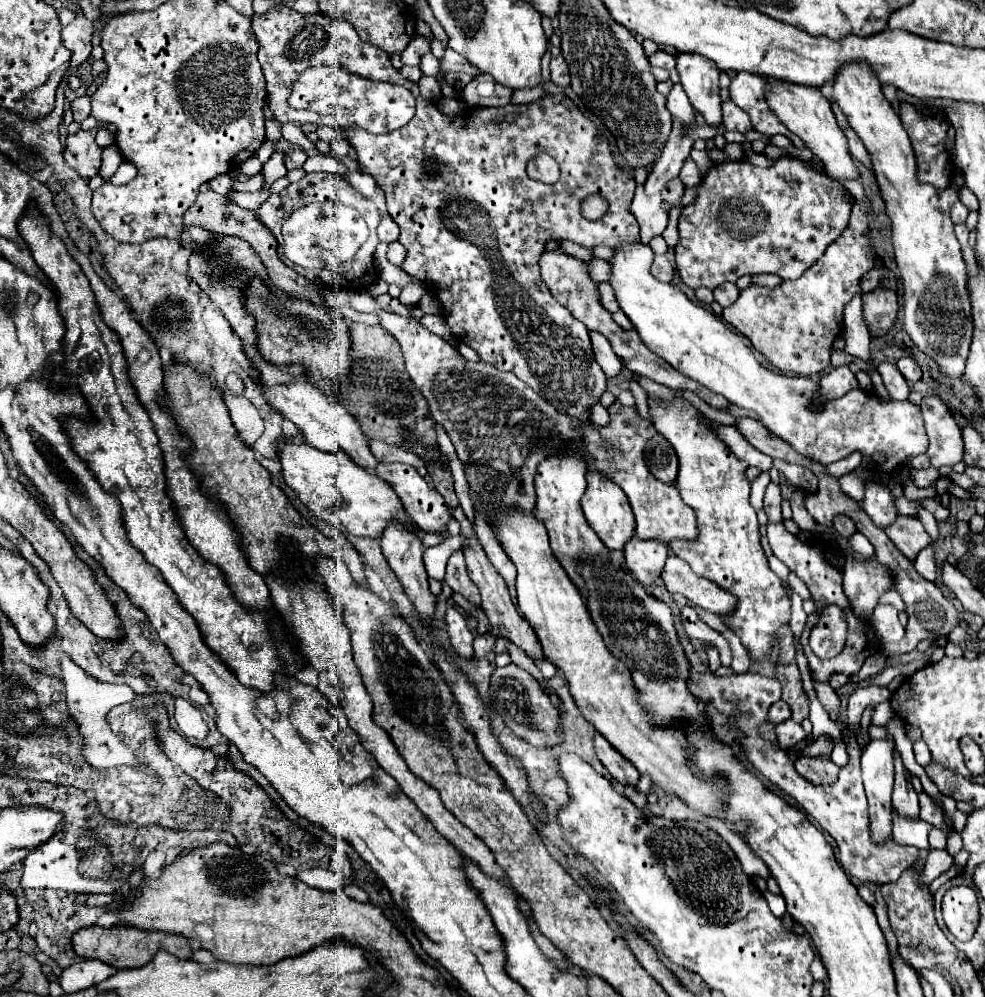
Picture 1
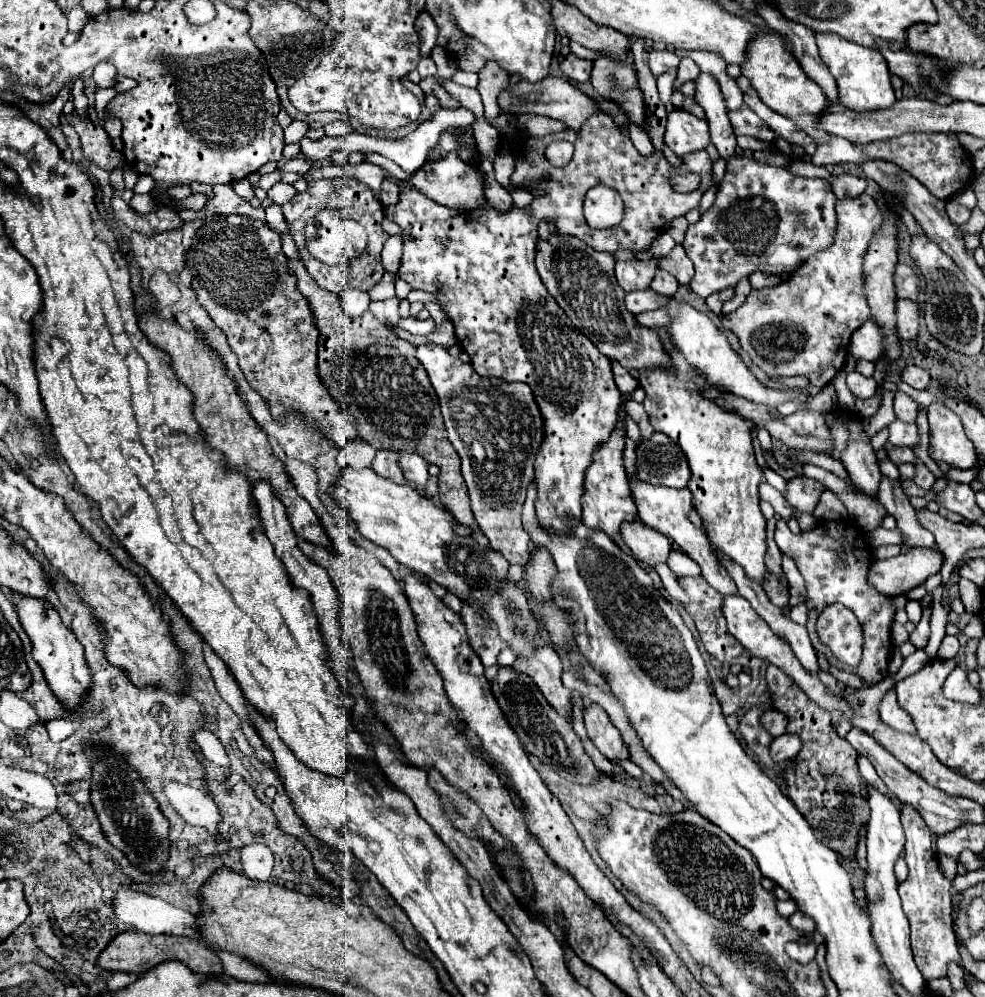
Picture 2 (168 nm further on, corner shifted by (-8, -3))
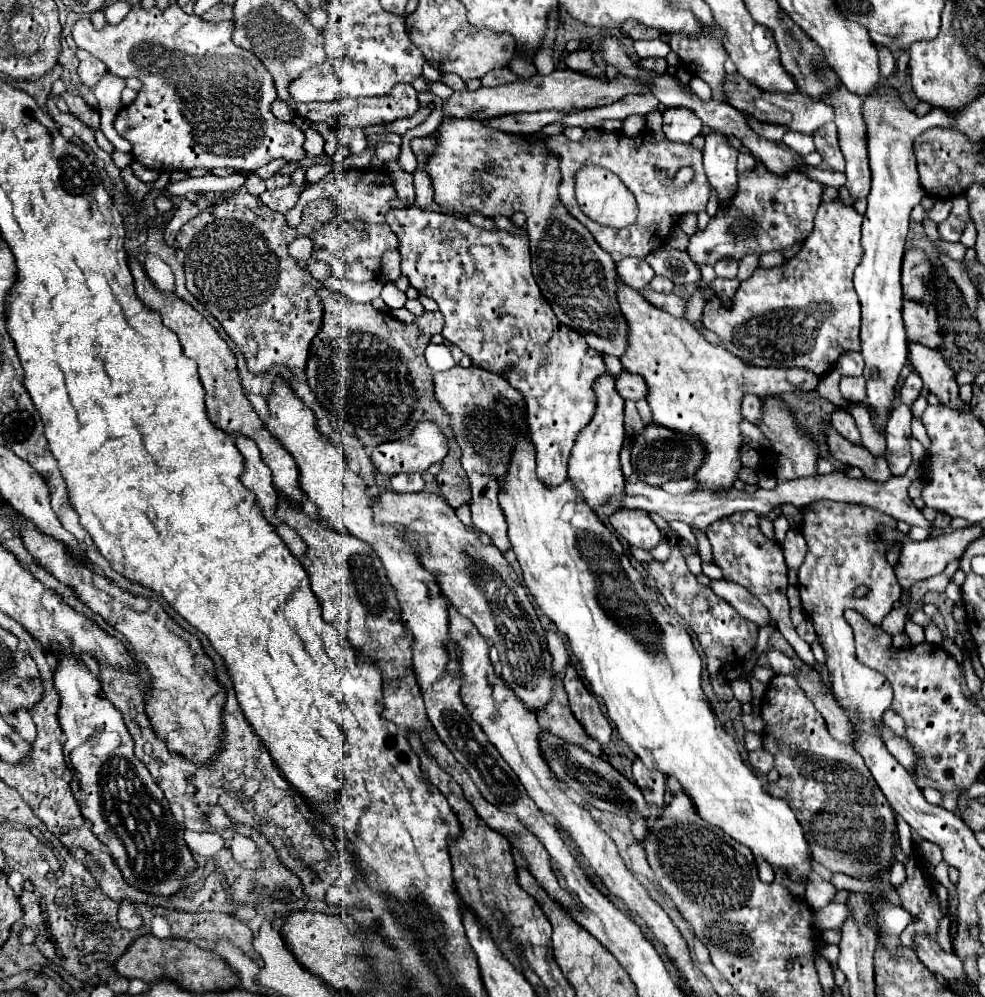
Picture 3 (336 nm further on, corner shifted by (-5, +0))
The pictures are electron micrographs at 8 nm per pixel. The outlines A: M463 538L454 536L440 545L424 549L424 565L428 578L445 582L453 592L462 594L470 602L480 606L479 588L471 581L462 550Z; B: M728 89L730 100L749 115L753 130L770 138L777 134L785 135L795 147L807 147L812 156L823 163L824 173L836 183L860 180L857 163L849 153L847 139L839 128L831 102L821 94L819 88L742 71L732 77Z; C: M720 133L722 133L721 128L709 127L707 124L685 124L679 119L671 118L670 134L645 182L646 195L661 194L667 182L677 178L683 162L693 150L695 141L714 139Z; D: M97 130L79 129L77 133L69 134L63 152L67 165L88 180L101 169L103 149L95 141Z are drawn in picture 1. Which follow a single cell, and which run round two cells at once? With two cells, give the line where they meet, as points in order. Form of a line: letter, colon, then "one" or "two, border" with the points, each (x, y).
A: two, border (460, 551), (456, 550), (447, 559), (443, 577), (444, 581)
B: two, border (766, 78), (765, 101), (768, 108), (789, 130), (802, 140), (805, 146)
C: one
D: one

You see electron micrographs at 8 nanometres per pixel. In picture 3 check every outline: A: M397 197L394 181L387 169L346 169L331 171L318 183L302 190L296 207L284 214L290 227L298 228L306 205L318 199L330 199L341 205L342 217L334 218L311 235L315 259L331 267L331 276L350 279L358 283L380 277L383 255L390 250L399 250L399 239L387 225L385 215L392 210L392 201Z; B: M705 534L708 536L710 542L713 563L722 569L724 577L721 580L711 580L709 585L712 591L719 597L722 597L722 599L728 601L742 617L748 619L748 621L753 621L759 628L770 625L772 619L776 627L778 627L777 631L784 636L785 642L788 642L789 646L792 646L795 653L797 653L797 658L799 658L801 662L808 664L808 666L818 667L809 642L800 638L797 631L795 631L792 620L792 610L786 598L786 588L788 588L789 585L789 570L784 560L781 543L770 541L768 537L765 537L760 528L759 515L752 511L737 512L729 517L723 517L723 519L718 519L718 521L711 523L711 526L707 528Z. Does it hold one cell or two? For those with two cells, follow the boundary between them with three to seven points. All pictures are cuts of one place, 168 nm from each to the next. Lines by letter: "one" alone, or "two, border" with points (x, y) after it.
A: one
B: two, border (723, 579), (743, 586), (764, 607), (771, 618)

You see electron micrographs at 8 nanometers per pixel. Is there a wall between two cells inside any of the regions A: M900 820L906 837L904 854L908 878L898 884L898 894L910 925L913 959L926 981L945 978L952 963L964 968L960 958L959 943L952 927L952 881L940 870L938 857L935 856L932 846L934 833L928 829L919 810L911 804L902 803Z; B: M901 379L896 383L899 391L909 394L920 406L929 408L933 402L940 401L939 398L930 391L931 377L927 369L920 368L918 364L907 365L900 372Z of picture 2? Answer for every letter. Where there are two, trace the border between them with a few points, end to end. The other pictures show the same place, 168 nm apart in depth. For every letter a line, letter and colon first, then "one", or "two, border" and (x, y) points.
A: one
B: two, border (901, 379), (917, 389), (927, 389)

